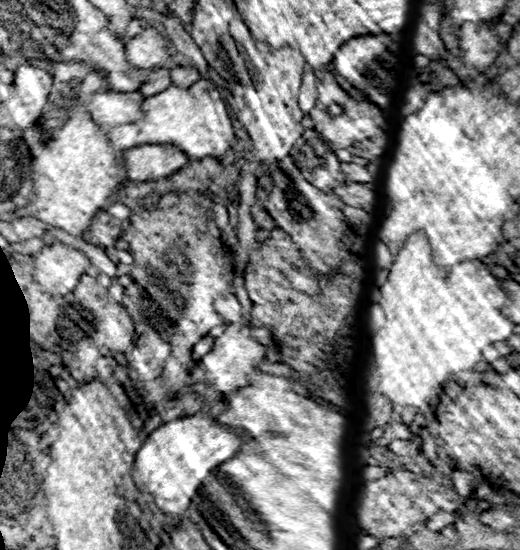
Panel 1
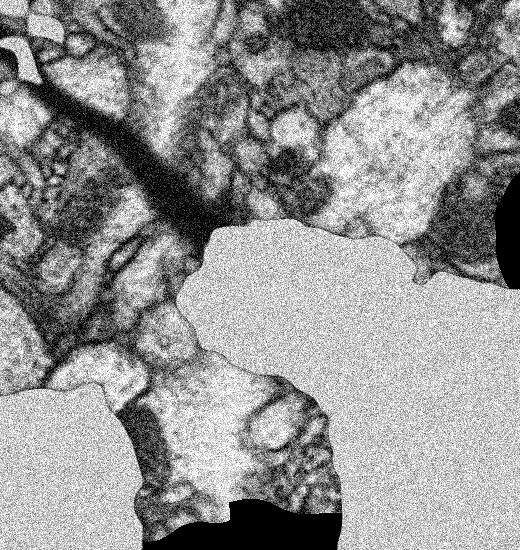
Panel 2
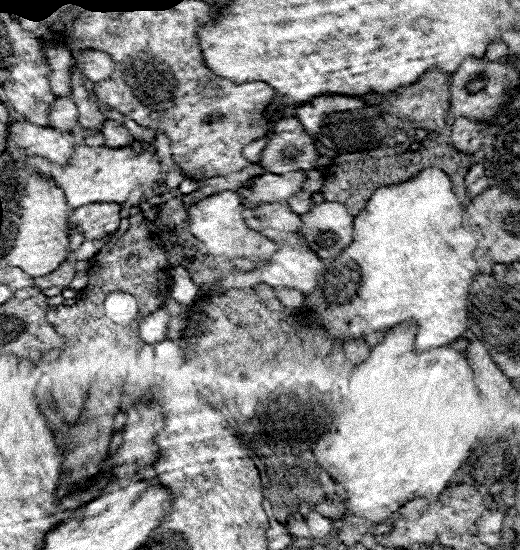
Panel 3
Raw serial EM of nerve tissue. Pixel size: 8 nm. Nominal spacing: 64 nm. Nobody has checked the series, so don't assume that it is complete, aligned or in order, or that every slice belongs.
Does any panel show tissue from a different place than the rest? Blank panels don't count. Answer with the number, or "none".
none

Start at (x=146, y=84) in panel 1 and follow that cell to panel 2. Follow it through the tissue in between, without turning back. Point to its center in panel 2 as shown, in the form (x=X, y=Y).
(x=52, y=49)

